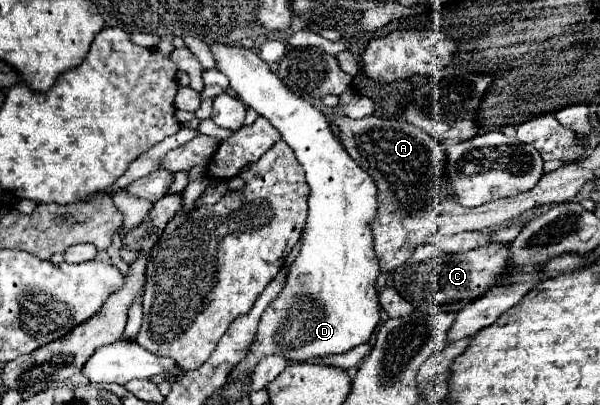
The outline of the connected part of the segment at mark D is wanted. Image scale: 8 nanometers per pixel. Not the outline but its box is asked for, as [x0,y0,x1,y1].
[211,45,379,377]

